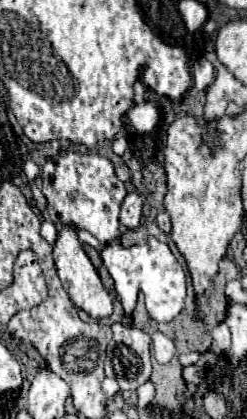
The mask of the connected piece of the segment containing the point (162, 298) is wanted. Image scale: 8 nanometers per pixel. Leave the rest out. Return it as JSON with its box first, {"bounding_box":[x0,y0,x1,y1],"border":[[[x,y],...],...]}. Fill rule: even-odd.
{"bounding_box":[101,237,185,321],"border":[[[151,237],[147,243],[127,249],[119,241],[113,241],[111,245],[107,245],[107,249],[101,251],[101,257],[115,281],[115,289],[119,293],[119,301],[125,315],[132,314],[139,289],[143,289],[143,293],[147,295],[147,303],[155,303],[155,305],[147,305],[147,313],[155,321],[171,321],[181,313],[185,305],[185,271],[163,241]],[[161,261],[163,261],[163,271],[161,271]]]}

